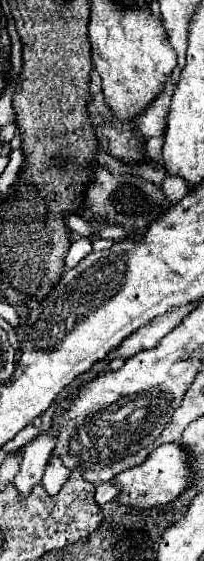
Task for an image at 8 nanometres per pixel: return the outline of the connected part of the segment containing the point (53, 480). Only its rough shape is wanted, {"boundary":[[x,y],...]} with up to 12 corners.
{"boundary":[[59,456],[45,468],[41,484],[47,494],[57,494],[65,484],[69,470]]}

